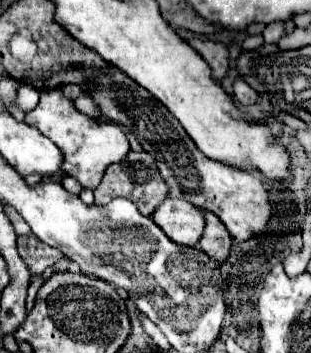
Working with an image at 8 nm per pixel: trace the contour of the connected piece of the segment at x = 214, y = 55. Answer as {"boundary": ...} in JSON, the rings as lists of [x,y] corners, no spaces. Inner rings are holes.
{"boundary":[[[191,39],[189,45],[195,47],[203,55],[203,59],[211,65],[213,79],[221,81],[223,77],[227,77],[229,55],[227,55],[227,47],[223,43],[215,43],[209,39]]]}

